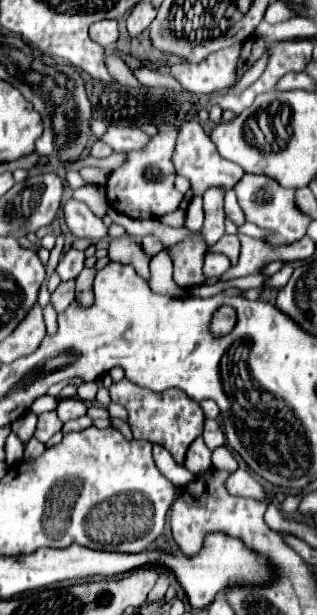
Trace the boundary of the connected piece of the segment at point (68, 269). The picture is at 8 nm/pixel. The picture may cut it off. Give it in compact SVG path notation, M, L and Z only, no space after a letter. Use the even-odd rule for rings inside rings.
M71 248L61 256L59 266L57 266L57 274L61 280L71 280L71 278L79 276L83 266L85 266L85 252Z

